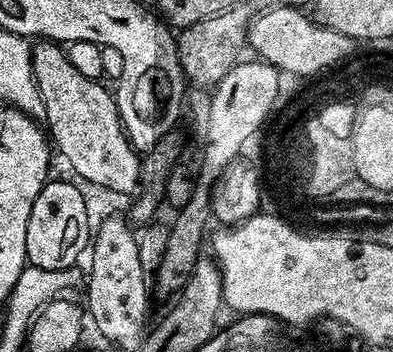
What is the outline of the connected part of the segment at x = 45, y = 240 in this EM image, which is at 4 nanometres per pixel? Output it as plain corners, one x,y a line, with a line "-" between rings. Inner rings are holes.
49,180
38,192
34,208
30,208
30,221
26,223
27,265
43,270
71,270
77,265
80,253
89,249
88,206
83,192
72,182

